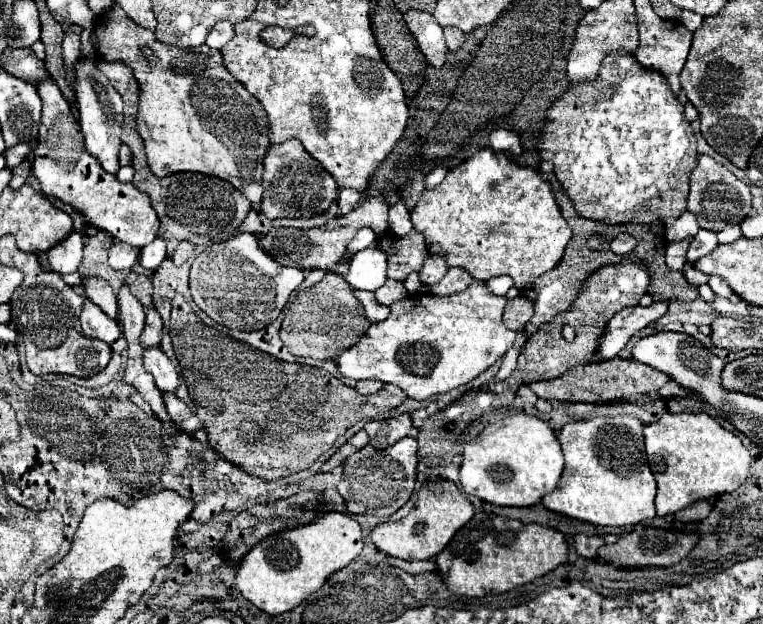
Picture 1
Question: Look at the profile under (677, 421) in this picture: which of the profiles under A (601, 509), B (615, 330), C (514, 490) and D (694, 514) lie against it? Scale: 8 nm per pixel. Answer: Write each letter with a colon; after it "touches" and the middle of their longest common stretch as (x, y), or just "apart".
A: touches (650, 470)
B: apart
C: apart
D: touches (693, 503)

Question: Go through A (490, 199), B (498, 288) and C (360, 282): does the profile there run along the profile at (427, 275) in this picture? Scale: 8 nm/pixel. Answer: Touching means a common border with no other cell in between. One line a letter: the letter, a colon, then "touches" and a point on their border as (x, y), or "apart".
A: touches (442, 257)
B: apart
C: apart

